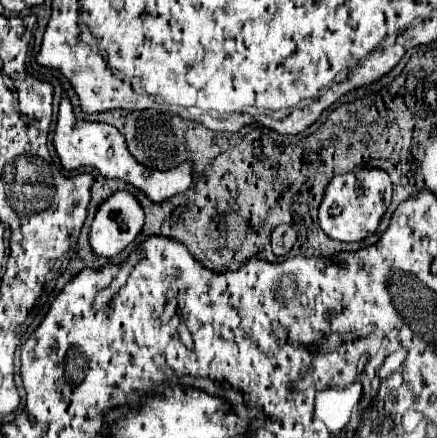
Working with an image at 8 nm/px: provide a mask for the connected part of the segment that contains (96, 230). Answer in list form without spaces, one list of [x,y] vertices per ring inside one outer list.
[[[115,192],[97,210],[89,232],[89,246],[101,258],[125,250],[143,228],[143,210],[129,192]]]

